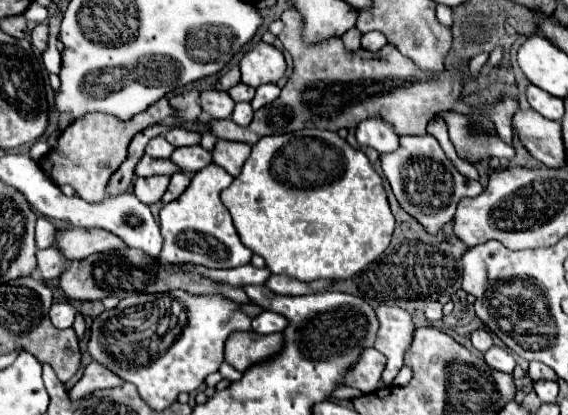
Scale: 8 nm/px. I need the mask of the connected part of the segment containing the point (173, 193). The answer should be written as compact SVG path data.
M183 172L173 174L173 176L171 176L171 182L169 182L169 188L167 188L167 192L163 194L163 198L161 198L163 204L179 198L179 194L189 186L189 182L191 182L191 178L189 178L187 174L183 174Z

